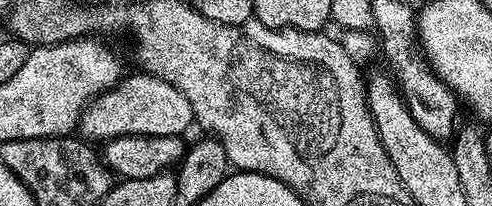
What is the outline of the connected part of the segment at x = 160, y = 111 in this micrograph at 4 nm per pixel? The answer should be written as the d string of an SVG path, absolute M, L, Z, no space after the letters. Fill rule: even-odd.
M128 74L110 91L104 91L87 104L77 128L78 134L84 140L106 141L126 135L186 136L185 133L193 127L195 118L189 101L185 101L185 93L181 93L157 75L138 74Z

